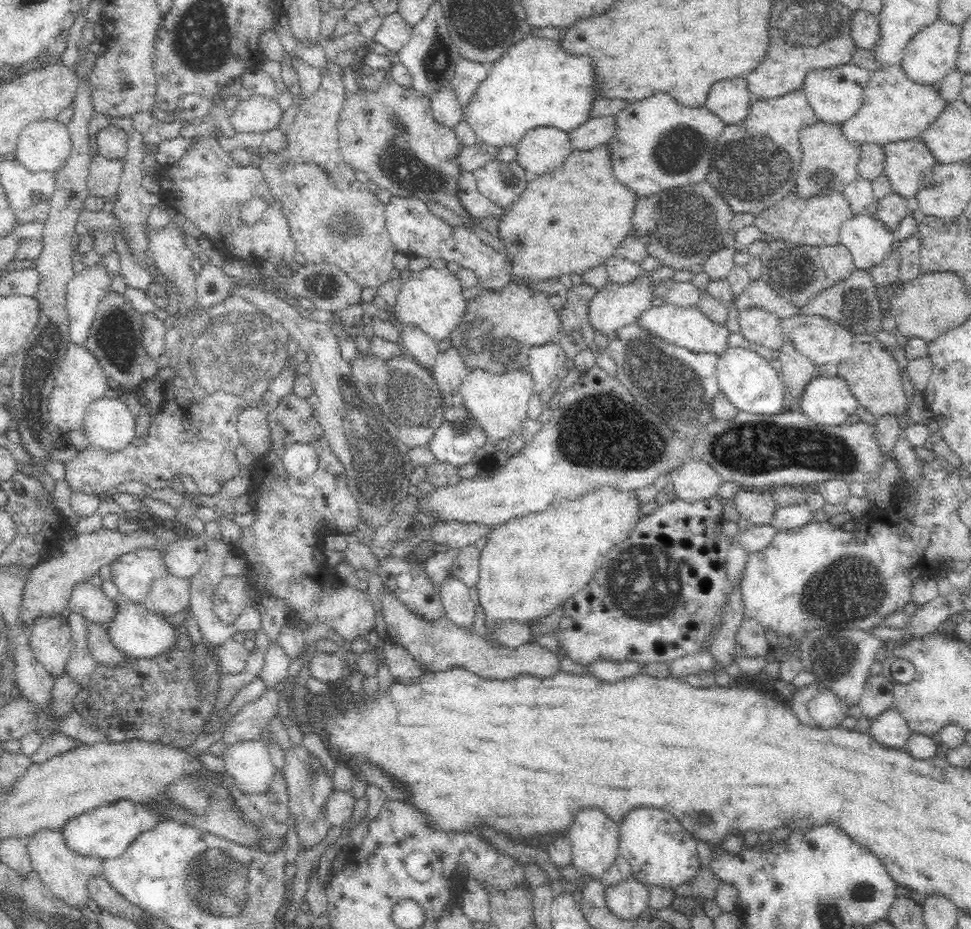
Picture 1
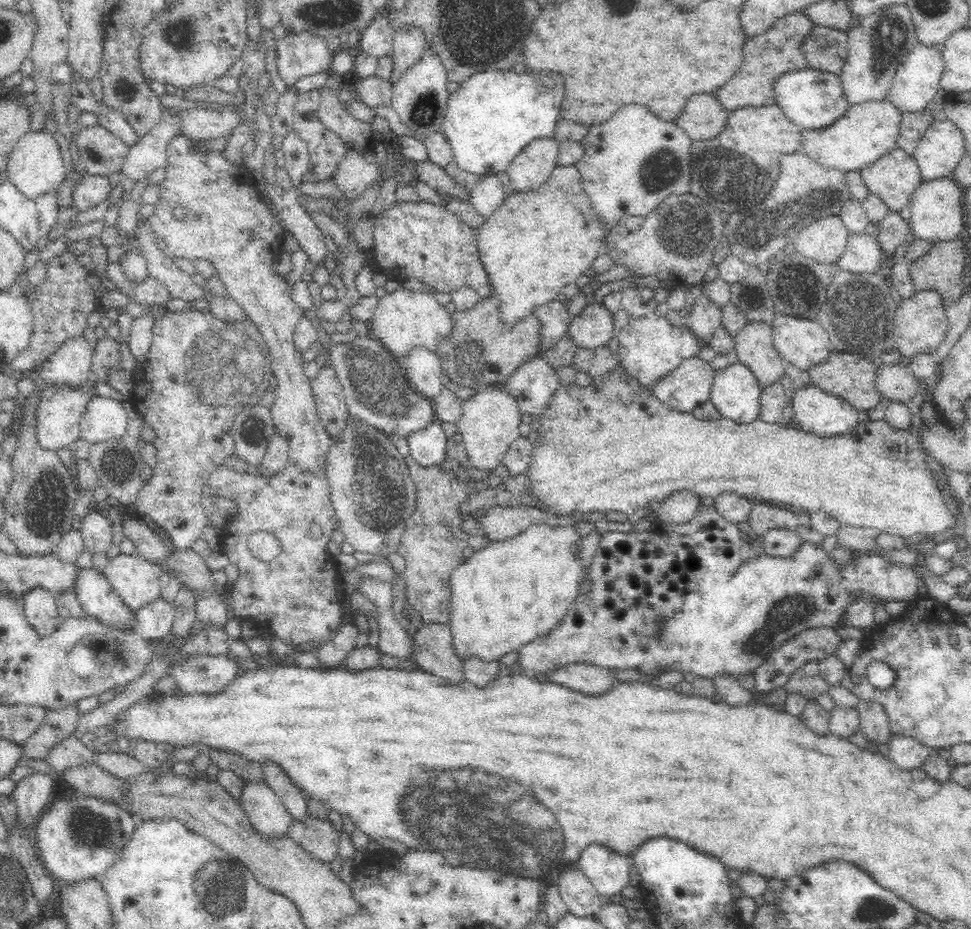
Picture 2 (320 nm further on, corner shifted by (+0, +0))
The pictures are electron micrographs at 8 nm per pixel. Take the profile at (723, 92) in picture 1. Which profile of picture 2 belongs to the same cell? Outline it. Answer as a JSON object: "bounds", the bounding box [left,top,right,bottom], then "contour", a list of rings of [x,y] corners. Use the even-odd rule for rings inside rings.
{"bounds":[675,92,730,140],"contour":[[[700,92],[688,97],[683,113],[675,121],[679,122],[680,126],[683,126],[694,140],[704,140],[714,138],[726,128],[730,113],[730,110],[722,106],[716,92]]]}

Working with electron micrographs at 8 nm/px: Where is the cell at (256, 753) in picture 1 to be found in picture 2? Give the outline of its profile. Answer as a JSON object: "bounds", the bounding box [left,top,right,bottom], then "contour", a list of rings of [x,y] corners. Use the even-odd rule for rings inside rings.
{"bounds":[239,776,291,836],"contour":[[[264,776],[243,780],[239,804],[256,830],[268,836],[286,833],[291,815]]]}

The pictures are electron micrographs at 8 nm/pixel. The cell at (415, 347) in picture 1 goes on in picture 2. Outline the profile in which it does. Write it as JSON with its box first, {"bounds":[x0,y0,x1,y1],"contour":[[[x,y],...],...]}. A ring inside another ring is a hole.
{"bounds":[401,346,444,400],"contour":[[[414,346],[401,359],[401,363],[402,370],[413,387],[434,400],[442,388],[440,377],[444,372],[437,351],[432,352],[425,346]]]}

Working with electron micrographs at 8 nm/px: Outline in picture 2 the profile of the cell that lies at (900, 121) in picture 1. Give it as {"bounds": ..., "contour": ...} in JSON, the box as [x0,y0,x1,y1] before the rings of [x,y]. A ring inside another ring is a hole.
{"bounds":[803,94,902,173],"contour":[[[887,94],[876,100],[852,103],[844,116],[830,126],[803,130],[805,151],[824,166],[835,166],[846,173],[858,170],[898,147],[902,119],[902,111]]]}

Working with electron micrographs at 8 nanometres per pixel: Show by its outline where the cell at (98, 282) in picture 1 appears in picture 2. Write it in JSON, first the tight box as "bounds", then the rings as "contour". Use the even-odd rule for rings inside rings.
{"bounds":[45,333,92,384],"contour":[[[83,333],[69,337],[52,354],[52,359],[45,366],[46,384],[80,384],[90,379],[92,346]]]}

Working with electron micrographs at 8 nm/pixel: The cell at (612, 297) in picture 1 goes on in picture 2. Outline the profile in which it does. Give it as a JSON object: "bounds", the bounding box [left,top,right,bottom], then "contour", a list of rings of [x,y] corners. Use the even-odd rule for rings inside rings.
{"bounds":[568,299,618,348],"contour":[[[595,299],[587,302],[581,313],[576,317],[568,334],[574,337],[577,346],[584,348],[606,347],[618,334],[614,316],[602,300]]]}

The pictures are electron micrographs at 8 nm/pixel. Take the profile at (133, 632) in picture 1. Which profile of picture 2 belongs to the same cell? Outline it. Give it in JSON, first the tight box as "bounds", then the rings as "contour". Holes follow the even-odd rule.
{"bounds":[76,568,137,633],"contour":[[[99,568],[80,569],[76,581],[77,599],[89,617],[100,625],[122,633],[134,633],[137,614],[114,593]]]}

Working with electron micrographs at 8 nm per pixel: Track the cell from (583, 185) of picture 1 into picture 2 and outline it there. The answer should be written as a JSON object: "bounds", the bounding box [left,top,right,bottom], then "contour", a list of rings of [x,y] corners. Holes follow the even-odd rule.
{"bounds":[476,163,611,323],"contour":[[[577,163],[557,164],[550,179],[540,187],[508,194],[504,204],[476,231],[480,259],[494,285],[494,295],[502,301],[502,319],[506,323],[520,322],[540,304],[559,298],[560,290],[588,273],[594,260],[604,252],[610,226],[611,222],[594,210]]]}

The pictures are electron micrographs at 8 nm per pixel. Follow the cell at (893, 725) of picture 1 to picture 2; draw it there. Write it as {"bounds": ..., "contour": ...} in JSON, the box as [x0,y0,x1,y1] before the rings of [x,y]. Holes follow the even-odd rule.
{"bounds":[886,733,930,770],"contour":[[[893,733],[886,744],[888,744],[887,757],[904,770],[921,768],[924,758],[930,752],[930,749],[924,747],[916,738],[904,734]]]}

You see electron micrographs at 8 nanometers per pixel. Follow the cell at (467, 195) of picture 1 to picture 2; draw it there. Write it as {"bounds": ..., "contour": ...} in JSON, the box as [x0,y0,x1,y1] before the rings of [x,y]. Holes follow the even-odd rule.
{"bounds":[418,160,470,202],"contour":[[[430,160],[420,161],[418,165],[420,181],[434,188],[444,199],[458,202],[470,201],[470,192],[463,183],[458,183],[445,167]]]}

